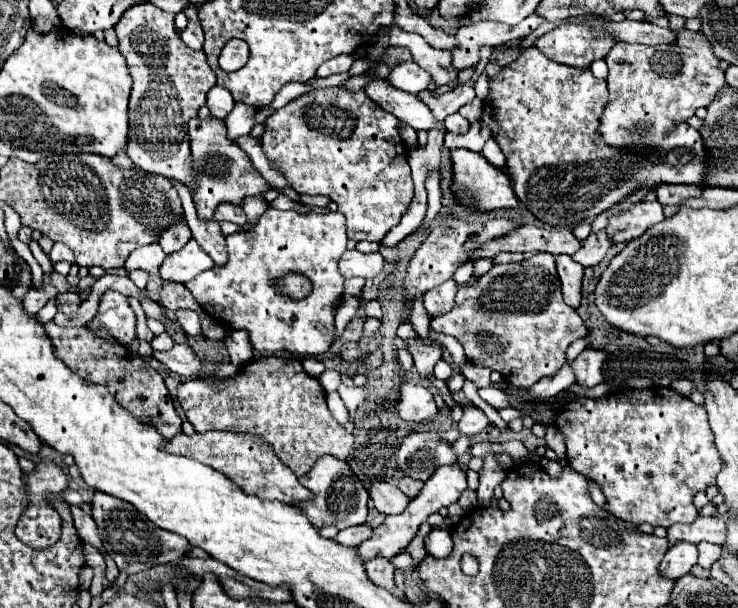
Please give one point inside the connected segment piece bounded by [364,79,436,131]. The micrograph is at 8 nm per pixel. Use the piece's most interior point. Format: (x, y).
(405, 106)

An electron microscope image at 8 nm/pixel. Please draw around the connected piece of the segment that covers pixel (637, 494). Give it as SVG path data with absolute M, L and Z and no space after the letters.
M670 387L622 389L600 399L576 395L570 399L568 407L560 411L560 417L556 417L556 425L564 425L564 421L560 423L558 419L568 423L568 427L560 429L566 443L568 465L598 483L606 497L608 513L632 527L650 523L652 527L668 529L674 523L694 523L698 517L694 495L716 485L716 477L722 469L722 459L718 457L704 407L692 403Z

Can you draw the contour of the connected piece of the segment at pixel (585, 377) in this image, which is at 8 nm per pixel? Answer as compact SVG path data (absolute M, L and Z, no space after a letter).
M586 347L574 361L572 369L576 373L576 383L591 388L602 383L602 363L606 359L606 351Z

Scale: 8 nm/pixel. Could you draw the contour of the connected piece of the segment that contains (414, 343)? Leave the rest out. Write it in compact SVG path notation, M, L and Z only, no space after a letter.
M420 337L414 339L406 339L406 349L412 353L414 357L414 367L418 369L418 373L428 379L428 373L432 373L434 363L442 357L442 349L438 345L426 345Z

